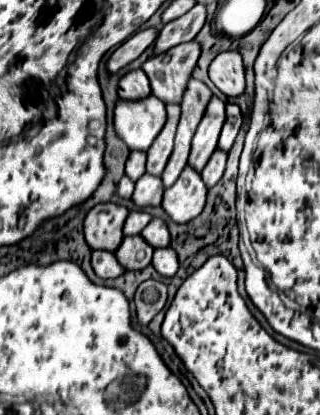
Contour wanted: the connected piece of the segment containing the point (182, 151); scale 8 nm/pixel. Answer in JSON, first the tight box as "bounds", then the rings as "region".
{"bounds":[161,78,211,188],"region":[[[191,78],[187,84],[187,90],[183,94],[180,103],[181,116],[179,120],[179,128],[177,128],[177,136],[175,136],[175,148],[173,154],[169,158],[169,164],[165,166],[165,172],[161,176],[163,186],[169,188],[175,184],[175,180],[179,178],[181,170],[187,164],[189,158],[189,148],[191,148],[191,138],[205,114],[205,108],[211,100],[211,90],[205,82]]]}

